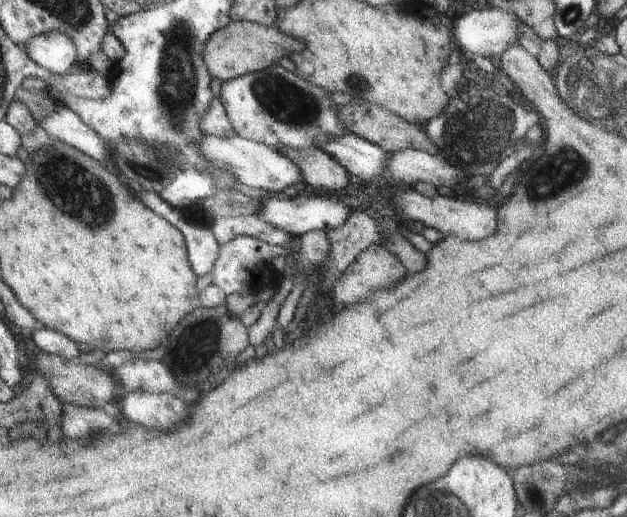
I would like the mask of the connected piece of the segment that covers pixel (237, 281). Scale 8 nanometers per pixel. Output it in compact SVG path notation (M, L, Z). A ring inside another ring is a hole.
M239 236L229 244L221 244L221 252L219 252L219 260L211 272L211 284L219 286L221 290L225 290L227 294L239 292L243 294L243 290L249 288L249 292L257 294L259 290L275 290L275 294L279 292L279 280L281 276L275 272L273 260L279 256L285 256L287 252L293 254L293 250L283 248L283 246L273 246L265 240L259 238L251 238L251 236Z

